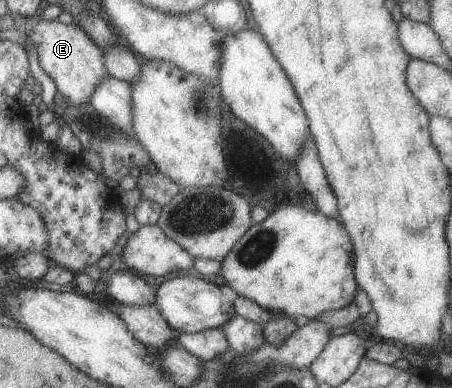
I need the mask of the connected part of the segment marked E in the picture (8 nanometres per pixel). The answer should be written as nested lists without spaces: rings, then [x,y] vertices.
[[[57,19],[31,20],[31,23],[23,29],[36,48],[39,66],[54,82],[64,104],[71,104],[71,106],[90,104],[89,99],[95,92],[97,84],[109,74],[103,64],[102,50],[87,36],[87,33],[72,22],[63,24]]]

